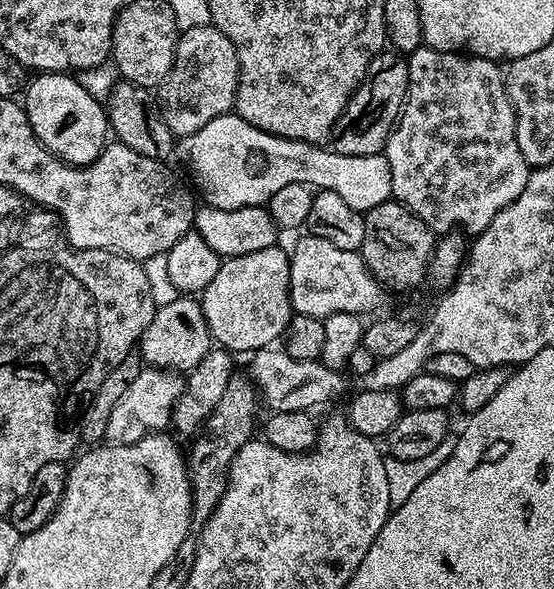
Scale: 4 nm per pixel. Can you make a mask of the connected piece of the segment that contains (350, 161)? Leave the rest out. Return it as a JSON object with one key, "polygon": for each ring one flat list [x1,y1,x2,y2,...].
{"polygon":[[236,112,221,114,216,116,216,120,208,120,208,124,200,128,200,132,185,135,177,143,176,150,179,155,182,153,182,158,194,177,193,189,200,198,202,193,201,201,207,206,225,210,266,206,270,198,276,196,276,192,280,192,280,188,285,188,287,184,304,184,315,191,331,190,336,192,336,196,343,198,348,208,363,212,371,210,381,202,391,201,392,198,392,168,388,168,385,153,372,156,344,156,317,142,301,142,264,132,248,124,248,120,244,120]]}

